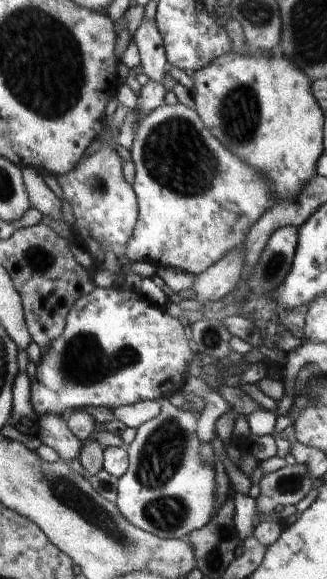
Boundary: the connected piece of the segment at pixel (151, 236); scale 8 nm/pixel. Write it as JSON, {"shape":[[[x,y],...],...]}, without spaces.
{"shape":[[[163,104],[161,107],[149,112],[149,115],[142,119],[142,122],[138,125],[134,133],[134,140],[130,151],[134,166],[136,167],[136,176],[134,177],[132,188],[136,193],[138,203],[138,220],[129,241],[126,243],[124,251],[126,257],[131,259],[131,261],[147,262],[161,268],[181,268],[182,270],[198,275],[209,269],[211,265],[215,265],[223,256],[226,256],[227,252],[243,245],[244,236],[247,235],[247,232],[275,204],[272,187],[264,179],[264,175],[261,172],[256,172],[256,169],[252,168],[252,165],[243,165],[243,161],[239,161],[237,156],[234,156],[227,148],[224,148],[219,143],[218,139],[213,137],[213,134],[207,129],[207,126],[202,122],[197,112],[189,109],[184,104]]]}

